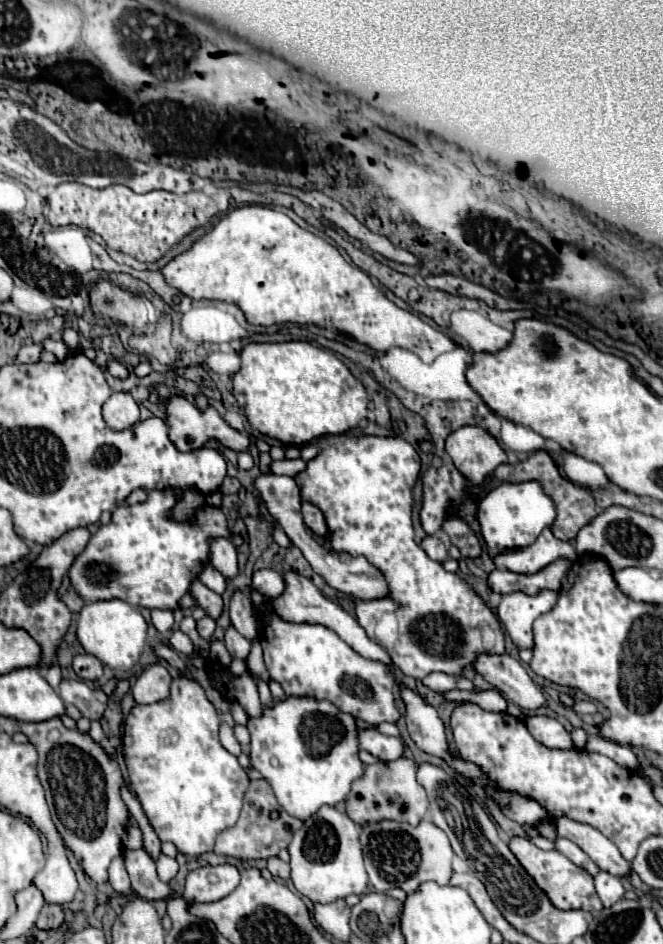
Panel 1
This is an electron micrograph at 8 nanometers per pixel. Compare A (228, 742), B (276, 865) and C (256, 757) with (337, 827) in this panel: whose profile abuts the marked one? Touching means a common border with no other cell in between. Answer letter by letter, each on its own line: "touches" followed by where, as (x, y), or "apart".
A: apart
B: touches (290, 872)
C: touches (319, 808)

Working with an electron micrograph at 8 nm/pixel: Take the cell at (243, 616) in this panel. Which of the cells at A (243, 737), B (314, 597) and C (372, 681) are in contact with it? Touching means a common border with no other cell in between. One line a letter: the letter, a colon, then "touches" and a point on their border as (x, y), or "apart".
A: apart
B: apart
C: touches (256, 612)

